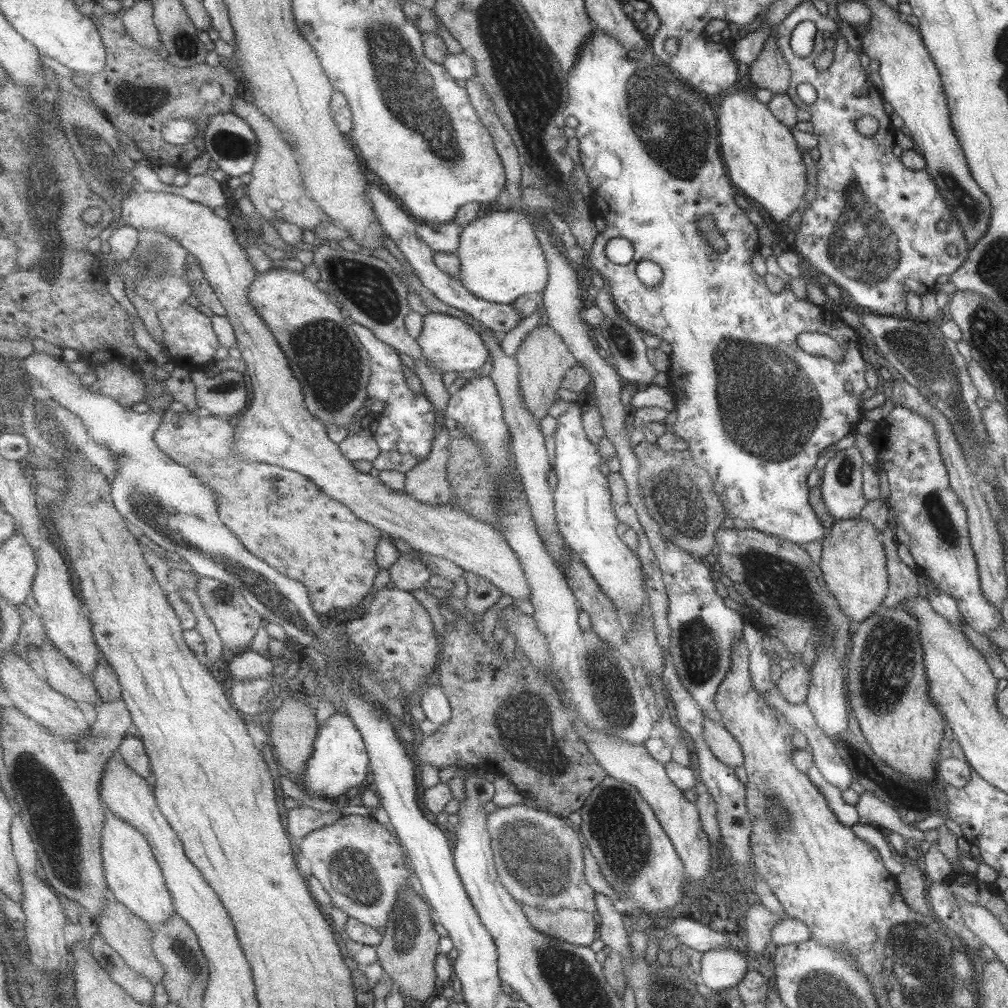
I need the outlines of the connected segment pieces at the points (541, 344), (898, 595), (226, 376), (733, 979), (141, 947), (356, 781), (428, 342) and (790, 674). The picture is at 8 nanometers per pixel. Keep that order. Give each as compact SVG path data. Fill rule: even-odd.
M549 324L537 327L523 341L515 357L520 364L520 387L523 400L534 417L541 422L549 416L549 408L559 400L559 388L563 386L563 379L570 368L578 364L571 349L565 344L563 337Z
M886 524L879 533L879 543L884 546L886 571L888 574L888 590L881 602L881 607L893 609L907 596L918 596L918 580L916 571L911 570L897 557L897 539L893 530Z
M227 369L208 378L204 370L192 370L197 406L208 409L218 417L237 420L247 408L247 374Z
M741 946L717 948L702 954L699 982L712 991L736 988L746 972Z
M113 896L110 897L106 910L95 921L99 925L101 936L105 937L105 941L119 952L119 955L125 959L129 967L155 985L164 984L163 979L165 979L167 972L165 972L165 967L153 952L153 942L156 934L154 928Z
M337 712L320 727L314 754L306 764L302 785L309 792L343 802L345 792L351 788L365 787L370 766L370 754L358 725L348 714Z
M428 312L424 316L423 332L416 338L430 366L440 373L481 370L491 354L486 340L473 326L449 314Z
M800 663L782 671L776 681L776 687L781 696L791 704L806 702L806 694L810 679L809 670Z

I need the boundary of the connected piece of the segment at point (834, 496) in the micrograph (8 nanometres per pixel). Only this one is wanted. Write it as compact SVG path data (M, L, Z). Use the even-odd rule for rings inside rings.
M857 447L837 451L821 471L819 490L834 521L852 520L865 506L862 492L863 458Z

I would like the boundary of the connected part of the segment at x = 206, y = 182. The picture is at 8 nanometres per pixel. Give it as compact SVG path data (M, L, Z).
M206 172L193 175L189 179L187 186L178 187L172 185L172 190L177 195L186 196L189 200L194 200L211 208L217 208L217 206L229 207L229 196L223 192L221 183L221 181L215 180L209 172Z

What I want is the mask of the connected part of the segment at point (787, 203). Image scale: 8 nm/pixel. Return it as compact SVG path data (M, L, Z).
M730 88L719 103L718 148L732 185L757 202L771 220L786 222L806 191L806 168L791 132L754 95Z

